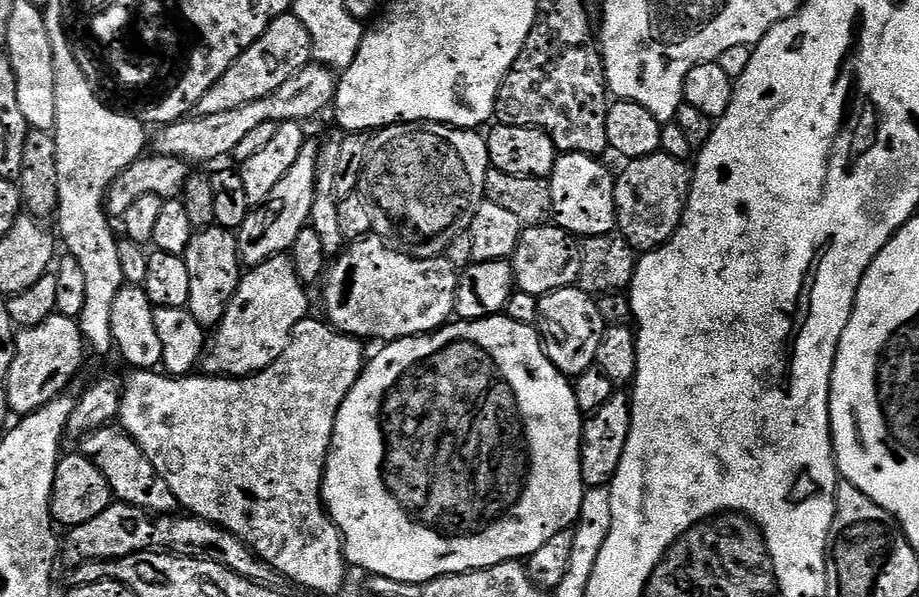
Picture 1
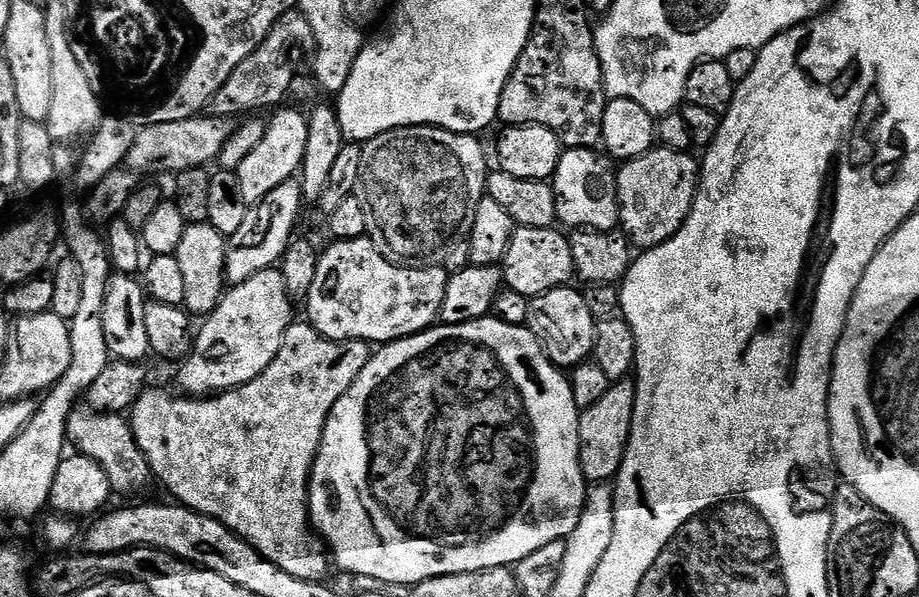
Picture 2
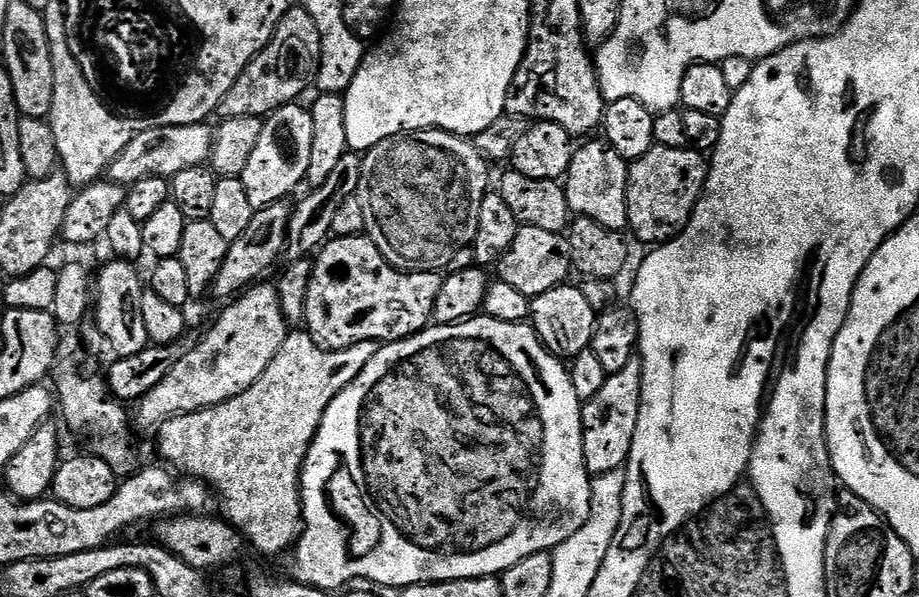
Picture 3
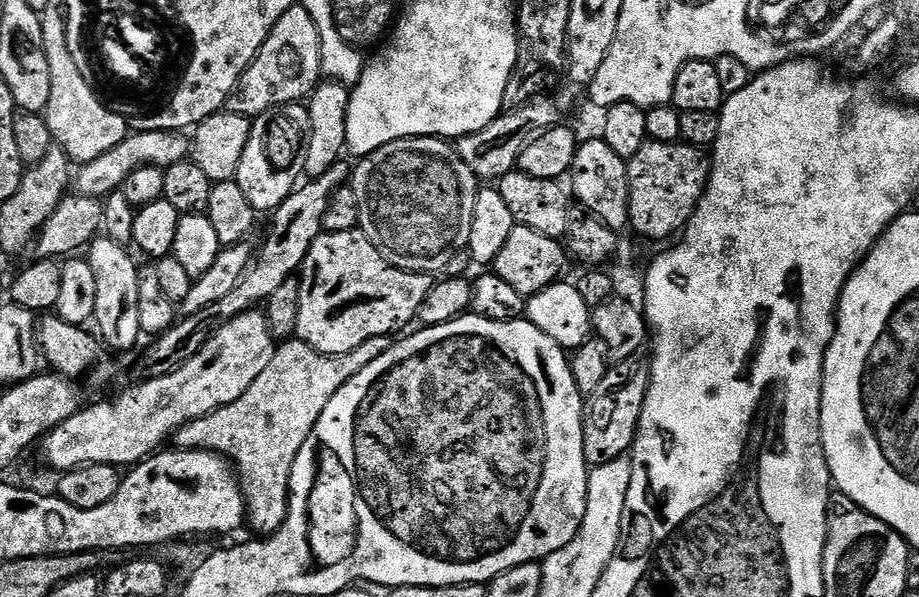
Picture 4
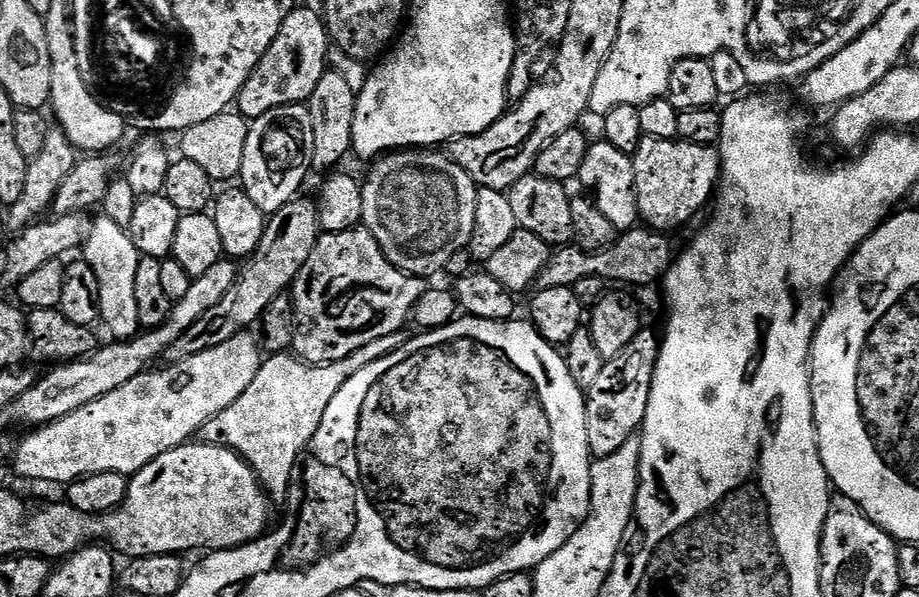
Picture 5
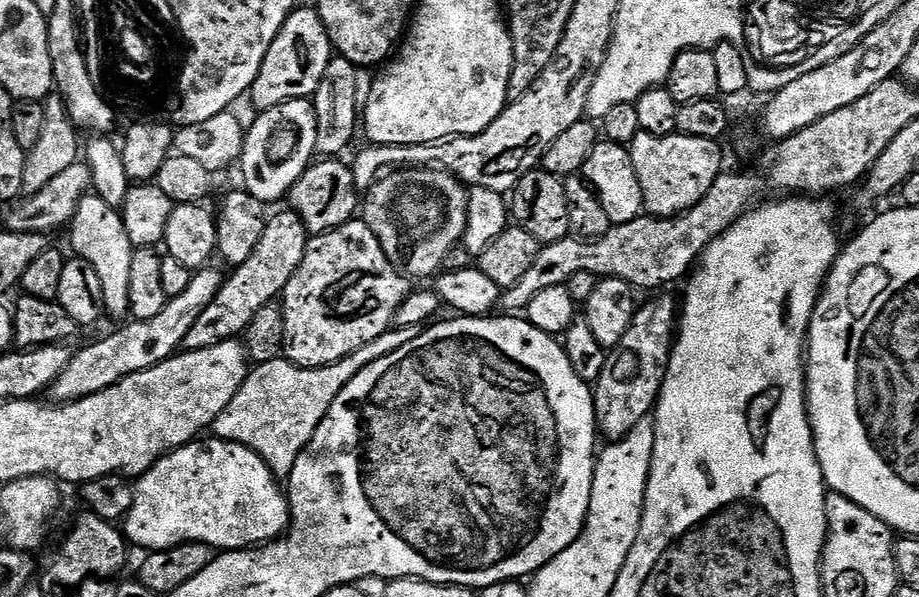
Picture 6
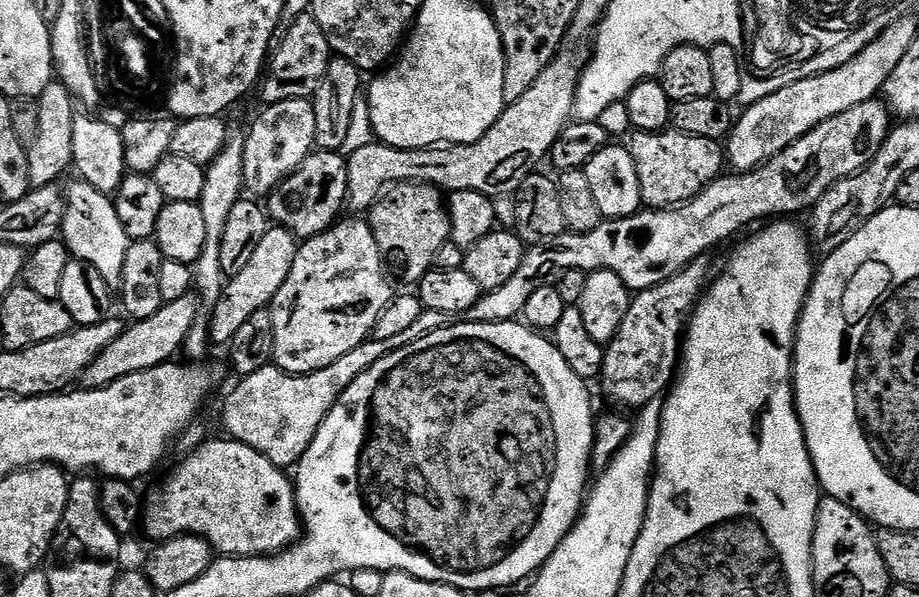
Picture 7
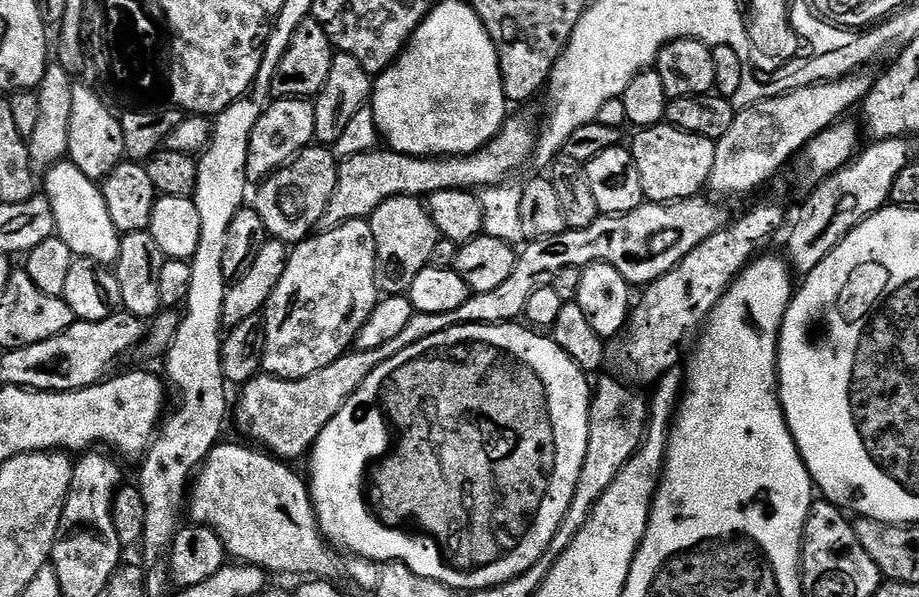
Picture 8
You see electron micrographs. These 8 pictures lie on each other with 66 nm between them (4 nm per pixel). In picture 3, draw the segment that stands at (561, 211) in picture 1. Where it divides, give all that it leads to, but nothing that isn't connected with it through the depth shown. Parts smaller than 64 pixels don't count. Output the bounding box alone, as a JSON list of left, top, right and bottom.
[563,138,629,232]

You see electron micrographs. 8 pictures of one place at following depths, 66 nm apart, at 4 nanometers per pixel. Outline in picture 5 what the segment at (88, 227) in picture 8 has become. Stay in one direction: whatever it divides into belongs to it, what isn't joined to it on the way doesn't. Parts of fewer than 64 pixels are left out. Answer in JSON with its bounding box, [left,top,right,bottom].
[82,214,141,341]

